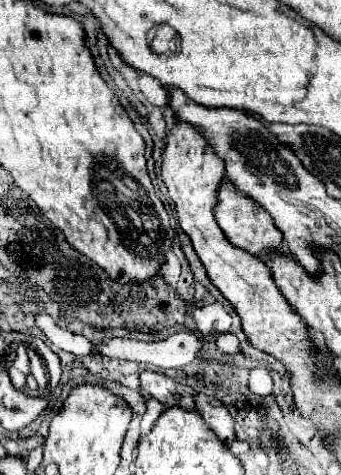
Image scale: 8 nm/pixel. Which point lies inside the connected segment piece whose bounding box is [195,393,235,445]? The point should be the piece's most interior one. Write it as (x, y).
(216, 415)

